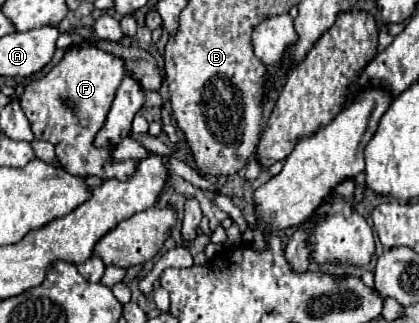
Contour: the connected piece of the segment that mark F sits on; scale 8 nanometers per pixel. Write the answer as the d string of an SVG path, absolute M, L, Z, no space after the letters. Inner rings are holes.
M87 39L83 43L71 45L65 51L65 57L45 77L25 83L23 93L19 97L19 103L25 109L25 115L31 123L31 129L33 129L37 139L45 139L45 141L55 145L57 159L69 173L73 173L73 175L97 175L97 177L103 177L103 179L119 179L119 181L127 181L127 177L131 177L131 173L135 173L135 159L113 161L111 159L113 147L95 147L93 145L95 135L105 123L109 107L115 99L115 91L117 91L125 73L127 73L125 61L121 57L115 57L115 55L99 49L93 41ZM83 119L87 121L87 125L81 125Z

